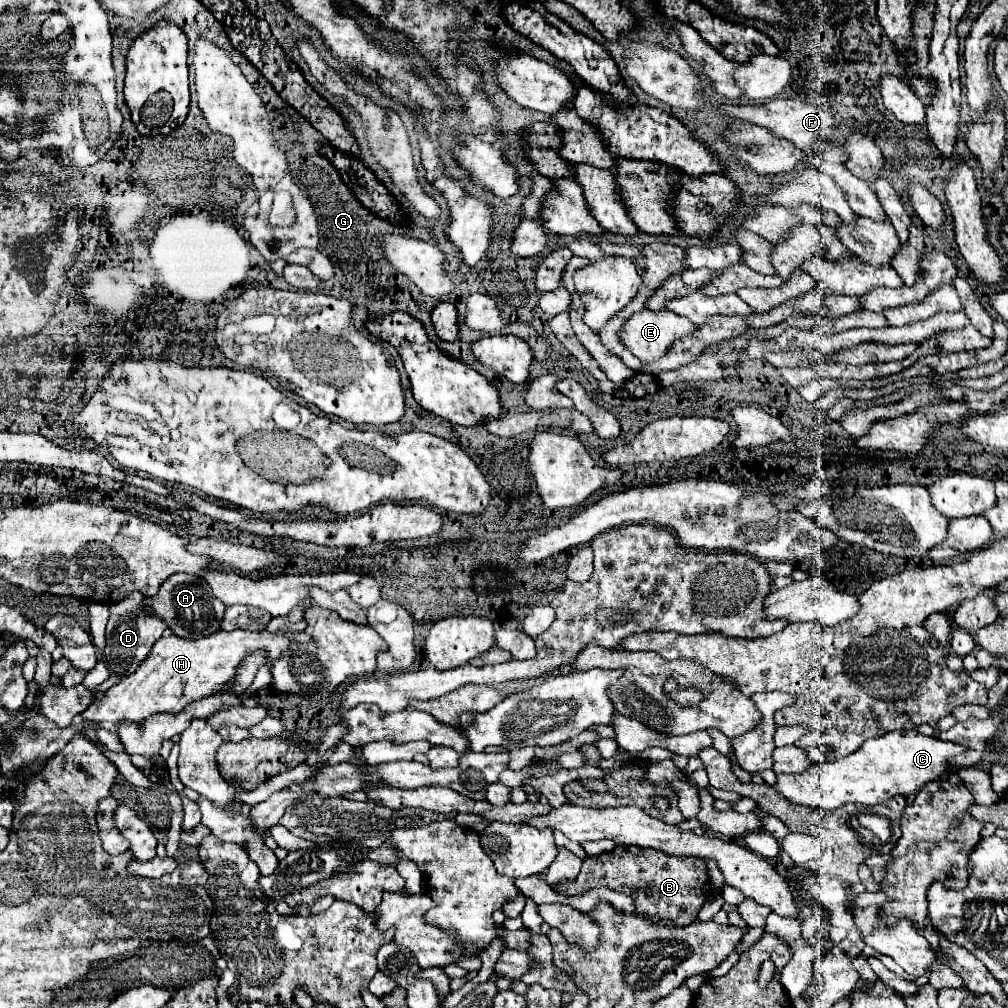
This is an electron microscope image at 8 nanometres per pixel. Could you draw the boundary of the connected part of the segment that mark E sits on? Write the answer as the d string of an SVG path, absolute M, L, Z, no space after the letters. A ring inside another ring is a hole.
M643 310L627 320L623 330L619 332L619 338L641 362L649 364L651 360L665 356L675 340L691 336L691 332L695 330L697 326L691 324L691 320L677 316L671 310Z

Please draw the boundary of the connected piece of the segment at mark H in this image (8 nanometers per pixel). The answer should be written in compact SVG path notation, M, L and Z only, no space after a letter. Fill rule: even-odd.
M219 630L215 632L215 636L205 636L201 640L183 640L175 634L165 634L133 674L125 676L117 686L109 688L101 702L93 702L87 708L87 718L93 720L99 728L107 728L111 734L119 736L117 726L121 724L141 726L153 714L175 716L175 712L181 712L187 704L223 690L223 686L229 680L233 680L237 664L249 650L257 648L267 650L267 666L271 666L281 656L281 652L289 648L291 642L307 642L307 640L309 636L305 632L271 634L267 630L263 632Z

